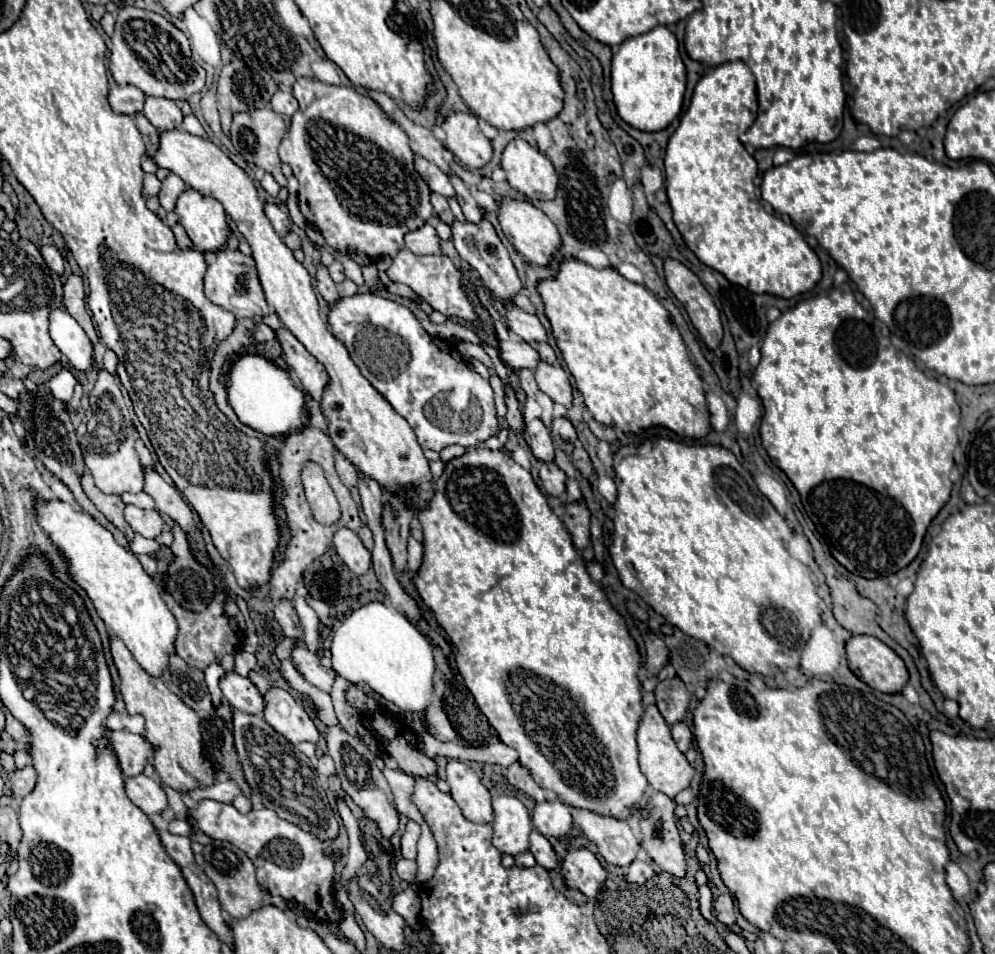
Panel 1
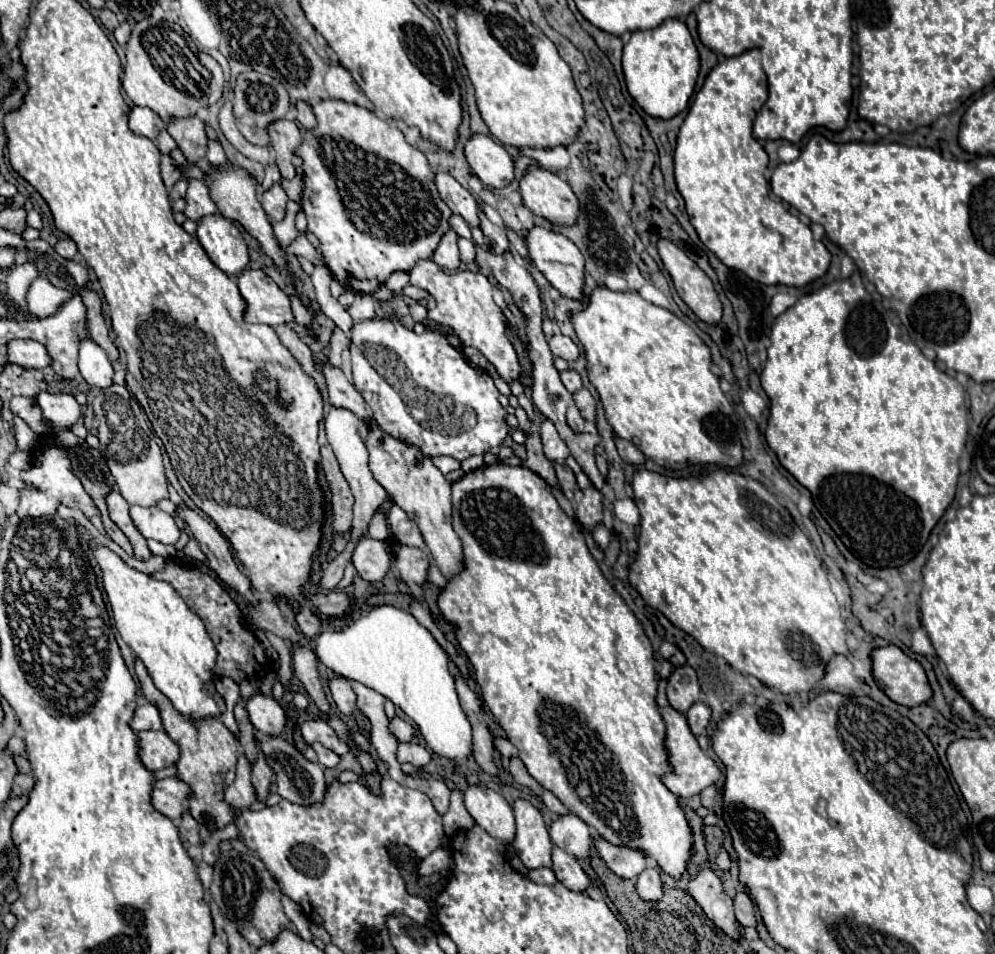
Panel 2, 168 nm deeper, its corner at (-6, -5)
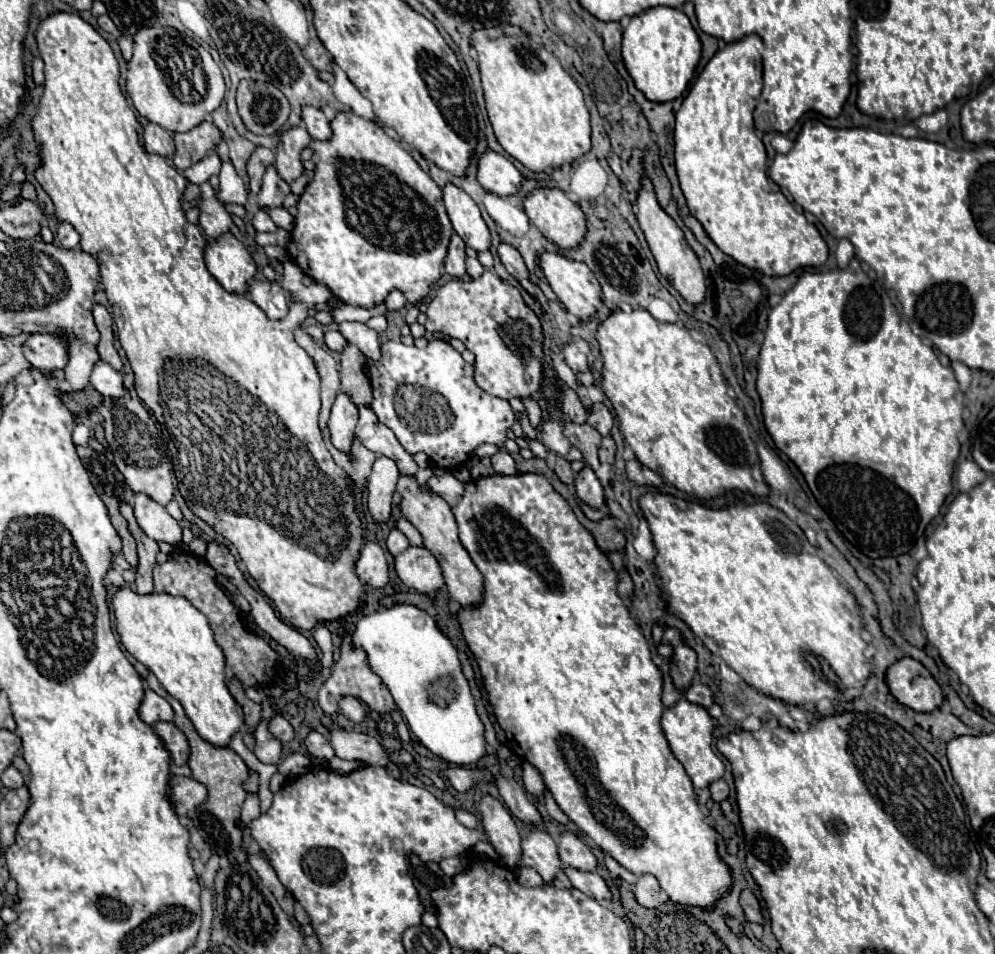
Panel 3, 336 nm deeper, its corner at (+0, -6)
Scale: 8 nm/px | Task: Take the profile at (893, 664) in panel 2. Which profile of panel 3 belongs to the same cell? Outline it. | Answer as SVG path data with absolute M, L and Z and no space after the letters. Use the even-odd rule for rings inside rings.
M903 657L889 667L887 683L893 697L913 711L935 711L945 699L933 675L911 657Z

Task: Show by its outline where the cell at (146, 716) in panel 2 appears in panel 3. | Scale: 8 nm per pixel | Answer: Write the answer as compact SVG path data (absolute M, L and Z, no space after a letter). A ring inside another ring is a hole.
M145 689L145 699L141 703L139 713L141 713L141 719L149 725L153 725L157 721L173 721L173 717L175 717L175 711L169 705L169 701L151 689Z

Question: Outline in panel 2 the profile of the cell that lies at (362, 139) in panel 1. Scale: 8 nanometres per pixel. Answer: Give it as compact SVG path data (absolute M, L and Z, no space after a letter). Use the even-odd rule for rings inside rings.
M321 100L311 104L311 108L317 126L303 132L303 142L295 150L295 156L303 160L301 170L305 194L301 198L301 208L307 216L309 232L321 242L317 250L325 258L331 274L341 284L351 286L361 294L371 294L391 272L409 272L415 260L431 258L443 232L449 230L447 220L451 210L435 188L433 170L425 154L411 146L399 128L377 118L375 112L343 100Z

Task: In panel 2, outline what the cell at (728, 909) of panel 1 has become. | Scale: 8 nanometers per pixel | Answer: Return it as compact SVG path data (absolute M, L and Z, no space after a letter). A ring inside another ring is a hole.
M737 892L737 896L733 898L733 906L735 906L735 918L737 922L745 928L745 926L755 926L755 908L751 898L745 892Z

